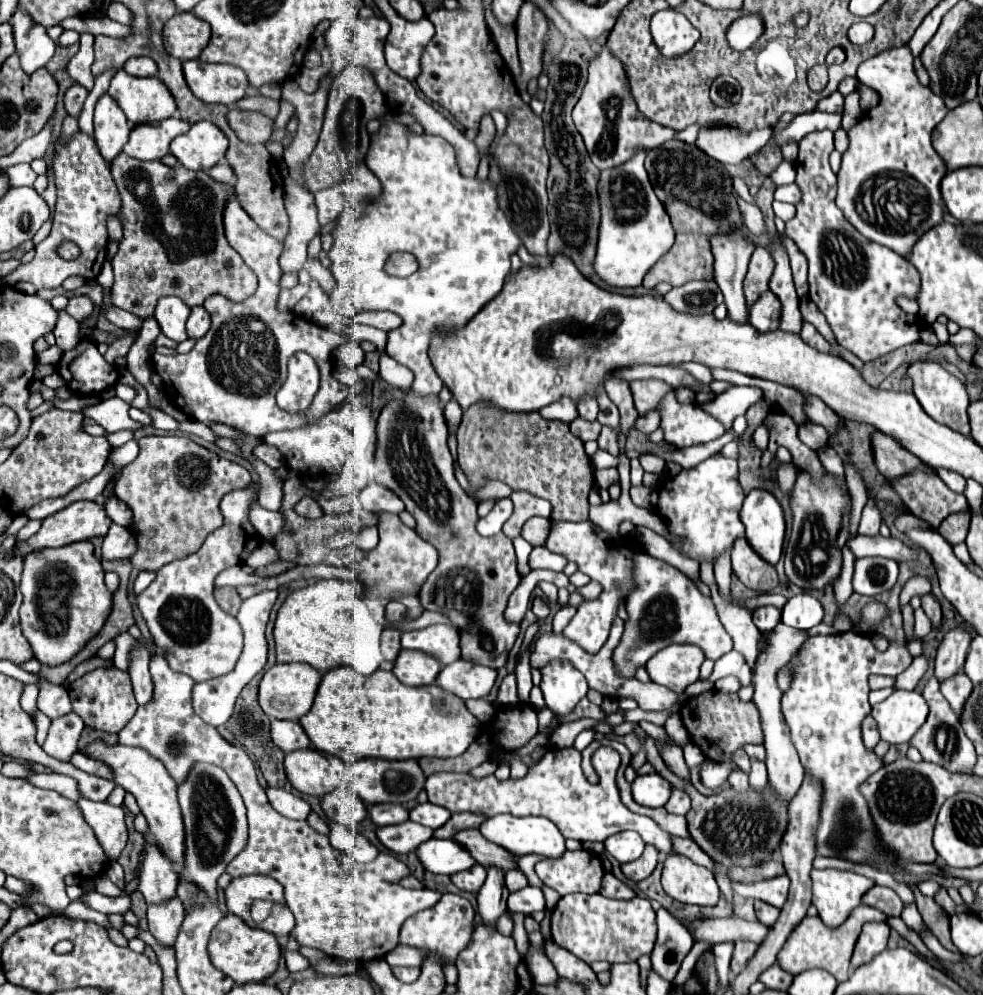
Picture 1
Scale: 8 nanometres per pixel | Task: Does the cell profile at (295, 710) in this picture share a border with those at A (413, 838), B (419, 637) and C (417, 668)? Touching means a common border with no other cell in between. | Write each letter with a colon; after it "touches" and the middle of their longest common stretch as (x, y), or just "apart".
A: apart
B: apart
C: apart

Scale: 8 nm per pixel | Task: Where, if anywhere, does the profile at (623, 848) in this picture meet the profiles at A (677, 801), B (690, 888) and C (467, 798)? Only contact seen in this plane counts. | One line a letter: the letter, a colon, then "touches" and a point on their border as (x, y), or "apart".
A: apart
B: apart
C: touches (627, 830)

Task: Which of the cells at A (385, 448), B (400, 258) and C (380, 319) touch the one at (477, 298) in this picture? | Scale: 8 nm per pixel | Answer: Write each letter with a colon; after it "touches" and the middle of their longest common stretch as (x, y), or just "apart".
A: touches (422, 394)
B: touches (397, 276)
C: touches (383, 310)

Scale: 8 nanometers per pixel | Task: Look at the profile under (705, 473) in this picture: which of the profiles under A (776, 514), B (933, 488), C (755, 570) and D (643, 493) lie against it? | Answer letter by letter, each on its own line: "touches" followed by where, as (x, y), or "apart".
A: touches (739, 517)
B: apart
C: touches (734, 541)
D: touches (658, 499)

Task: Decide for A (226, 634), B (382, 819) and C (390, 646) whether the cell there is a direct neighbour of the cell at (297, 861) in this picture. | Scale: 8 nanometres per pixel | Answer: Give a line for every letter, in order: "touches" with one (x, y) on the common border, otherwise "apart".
A: touches (178, 671)
B: apart
C: apart

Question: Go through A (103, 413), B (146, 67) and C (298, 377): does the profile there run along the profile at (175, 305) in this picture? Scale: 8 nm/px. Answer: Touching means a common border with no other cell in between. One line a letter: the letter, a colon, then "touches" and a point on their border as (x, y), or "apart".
A: apart
B: apart
C: apart

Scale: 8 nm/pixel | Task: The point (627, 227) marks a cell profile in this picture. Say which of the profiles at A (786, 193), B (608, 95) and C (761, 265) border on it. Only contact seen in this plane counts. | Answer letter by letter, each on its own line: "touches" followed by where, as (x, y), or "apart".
A: apart
B: touches (625, 162)
C: apart

